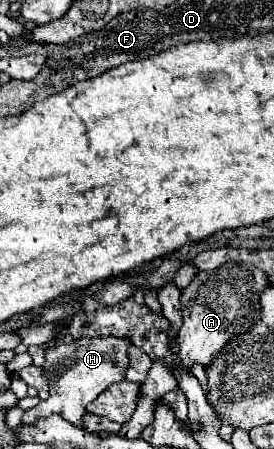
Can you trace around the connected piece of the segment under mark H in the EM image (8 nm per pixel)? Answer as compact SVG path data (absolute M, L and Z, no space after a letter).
M77 338L71 344L51 346L45 350L45 364L41 366L43 376L49 382L49 398L39 402L35 408L27 410L23 424L33 424L37 418L47 418L51 414L63 414L75 426L81 426L81 418L87 412L85 406L91 404L107 386L123 380L123 370L127 370L127 350L131 346L129 338Z

